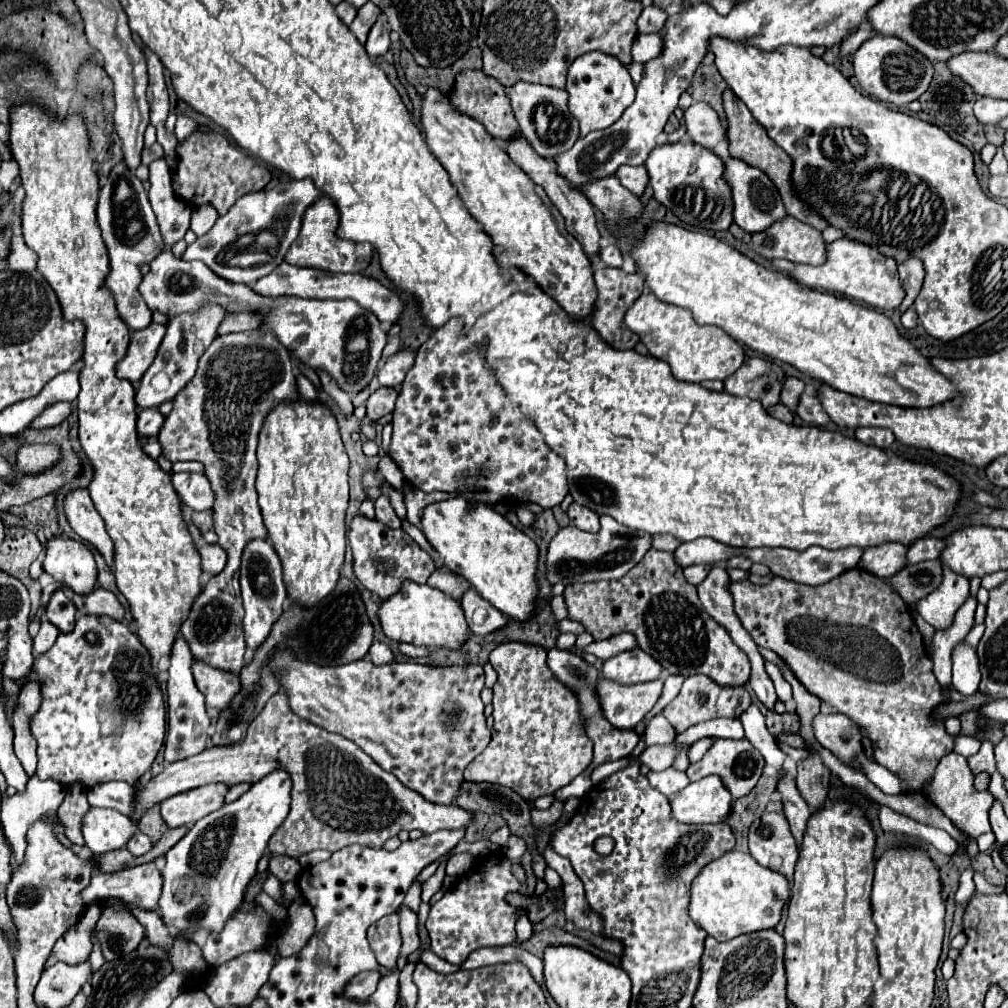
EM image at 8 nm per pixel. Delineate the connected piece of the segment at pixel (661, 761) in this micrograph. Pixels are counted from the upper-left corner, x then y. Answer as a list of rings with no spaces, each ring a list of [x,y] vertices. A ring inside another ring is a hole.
[[[657,745],[657,747],[647,747],[639,755],[639,761],[647,765],[651,771],[663,771],[671,767],[675,755],[677,755],[677,745]]]

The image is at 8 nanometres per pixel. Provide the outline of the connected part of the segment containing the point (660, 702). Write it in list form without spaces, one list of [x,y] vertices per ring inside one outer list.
[[[669,675],[669,677],[665,677],[661,697],[657,699],[657,703],[655,703],[653,711],[651,711],[651,713],[649,713],[649,715],[643,719],[643,723],[645,723],[645,725],[651,721],[651,717],[659,715],[659,713],[665,709],[665,705],[669,705],[669,703],[671,703],[671,701],[677,697],[677,693],[679,693],[681,685],[683,685],[683,677],[679,677],[679,675]]]

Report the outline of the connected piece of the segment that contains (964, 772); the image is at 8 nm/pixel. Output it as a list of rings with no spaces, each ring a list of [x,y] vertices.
[[[949,753],[941,759],[941,763],[935,769],[931,787],[929,787],[929,801],[935,803],[965,835],[977,839],[979,835],[991,831],[989,825],[989,809],[993,803],[993,795],[989,791],[977,791],[973,789],[973,773],[967,765],[967,759],[957,753]]]

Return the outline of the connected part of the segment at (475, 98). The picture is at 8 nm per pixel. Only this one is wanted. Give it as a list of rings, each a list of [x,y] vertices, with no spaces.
[[[463,71],[457,77],[457,81],[453,85],[453,91],[451,91],[451,105],[459,113],[483,123],[485,129],[489,131],[489,135],[493,135],[495,139],[501,139],[503,143],[511,141],[513,137],[517,137],[521,133],[519,125],[517,125],[517,121],[513,117],[505,87],[497,79],[487,77],[483,71]]]

